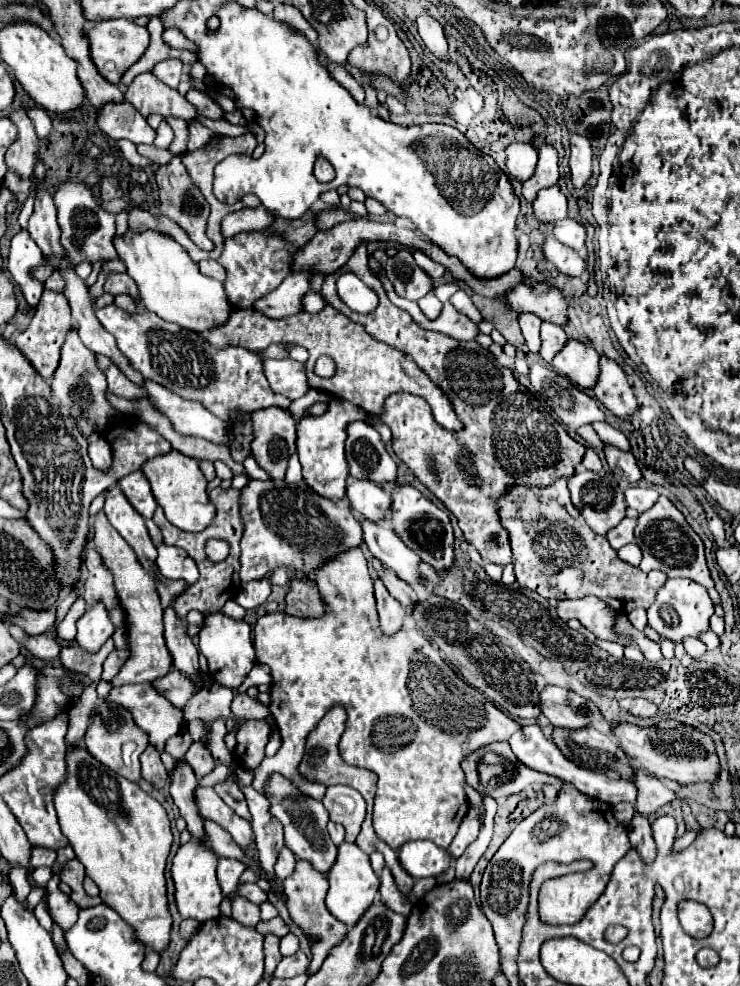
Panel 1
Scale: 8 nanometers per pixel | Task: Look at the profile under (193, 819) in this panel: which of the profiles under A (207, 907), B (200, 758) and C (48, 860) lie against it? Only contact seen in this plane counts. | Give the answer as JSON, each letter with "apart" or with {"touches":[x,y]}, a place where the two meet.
{"A":{"touches":[198,838]},"B":{"touches":[191,769]},"C":"apart"}

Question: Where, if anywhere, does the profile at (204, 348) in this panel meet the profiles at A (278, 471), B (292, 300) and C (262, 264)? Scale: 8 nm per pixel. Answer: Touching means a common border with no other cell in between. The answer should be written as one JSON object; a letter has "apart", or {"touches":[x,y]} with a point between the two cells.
{"A":{"touches":[268,407]},"B":"apart","C":"apart"}

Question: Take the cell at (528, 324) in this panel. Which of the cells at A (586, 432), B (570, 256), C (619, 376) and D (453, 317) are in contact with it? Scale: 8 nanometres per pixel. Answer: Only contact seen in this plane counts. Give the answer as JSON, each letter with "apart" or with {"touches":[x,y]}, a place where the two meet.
{"A":"apart","B":"apart","C":"apart","D":"apart"}

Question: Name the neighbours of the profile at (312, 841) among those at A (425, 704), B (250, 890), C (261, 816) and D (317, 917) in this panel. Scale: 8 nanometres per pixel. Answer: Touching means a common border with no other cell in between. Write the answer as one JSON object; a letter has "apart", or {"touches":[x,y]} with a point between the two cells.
{"A":{"touches":[293,783]},"B":"apart","C":{"touches":[274,816]},"D":{"touches":[313,866]}}

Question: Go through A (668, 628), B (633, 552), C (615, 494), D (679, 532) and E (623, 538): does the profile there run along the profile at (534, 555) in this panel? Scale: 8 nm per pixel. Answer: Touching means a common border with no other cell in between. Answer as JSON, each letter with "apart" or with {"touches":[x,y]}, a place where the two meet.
{"A":{"touches":[657,591]},"B":{"touches":[625,561]},"C":{"touches":[579,511]},"D":{"touches":[653,569]},"E":{"touches":[609,543]}}

